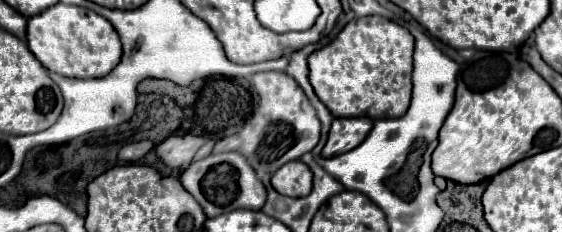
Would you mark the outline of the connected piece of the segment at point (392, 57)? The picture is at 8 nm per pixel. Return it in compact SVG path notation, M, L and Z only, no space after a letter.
M382 16L354 18L330 44L310 54L310 84L332 116L400 118L410 106L412 52L414 36L406 28Z

